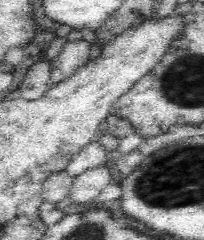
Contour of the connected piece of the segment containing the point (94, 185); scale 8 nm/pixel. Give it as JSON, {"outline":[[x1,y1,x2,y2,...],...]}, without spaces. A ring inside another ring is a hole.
{"outline":[[105,165,82,172,74,178,69,190,70,204,89,204,97,200,110,181,113,181,111,170]]}

